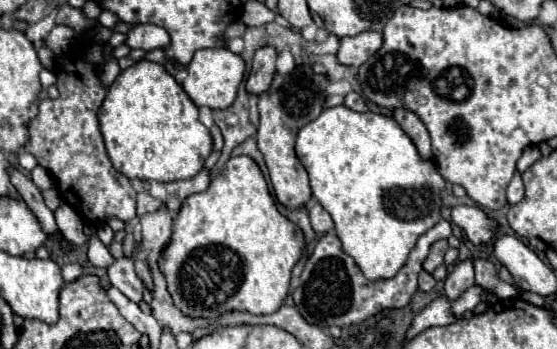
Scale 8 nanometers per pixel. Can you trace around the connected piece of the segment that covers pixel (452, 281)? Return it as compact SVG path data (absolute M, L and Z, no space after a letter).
M459 261L453 271L447 275L445 279L445 297L447 299L459 299L461 293L465 289L469 289L471 285L475 285L475 277L473 277L473 261Z

